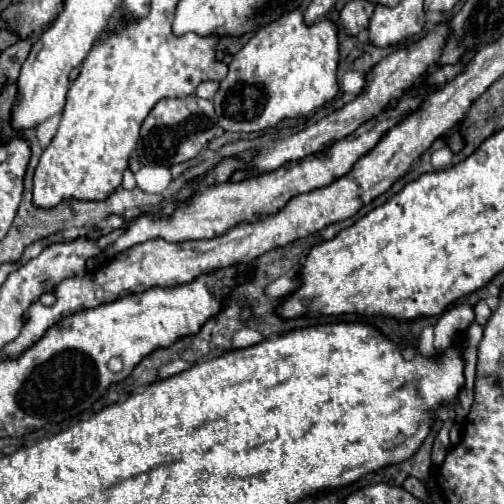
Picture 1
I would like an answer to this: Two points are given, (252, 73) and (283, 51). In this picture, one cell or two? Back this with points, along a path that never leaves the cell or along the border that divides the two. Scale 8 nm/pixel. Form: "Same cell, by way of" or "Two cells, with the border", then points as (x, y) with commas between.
Same cell, by way of (248, 63)

